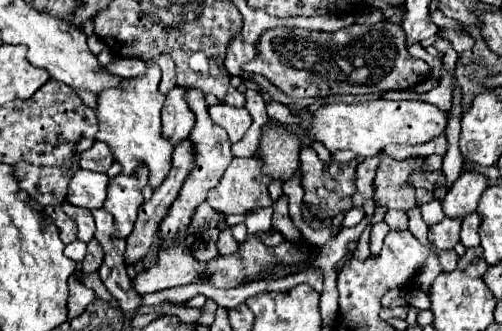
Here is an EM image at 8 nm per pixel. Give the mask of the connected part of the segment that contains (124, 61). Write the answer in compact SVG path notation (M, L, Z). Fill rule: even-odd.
M116 58L110 66L106 66L110 72L124 76L124 78L138 78L138 74L146 72L146 62L132 60L132 58Z

